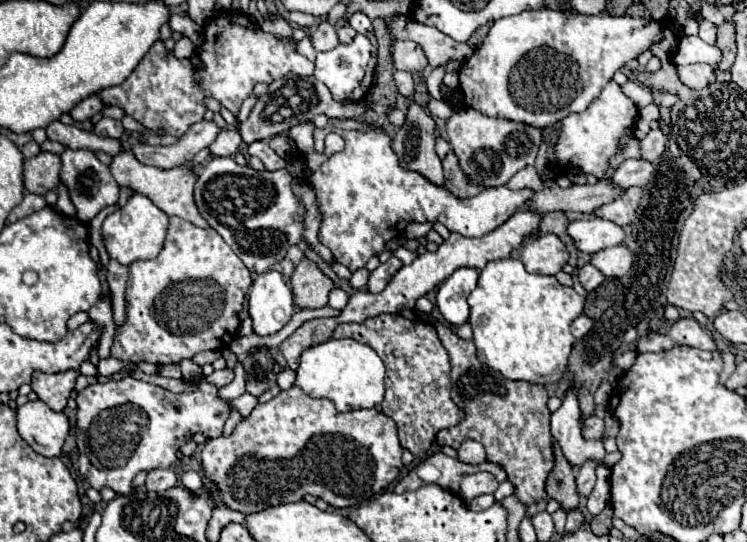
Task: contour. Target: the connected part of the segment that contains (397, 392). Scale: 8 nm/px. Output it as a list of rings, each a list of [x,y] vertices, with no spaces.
[[[379,314],[375,318],[367,318],[361,324],[339,324],[333,332],[333,338],[353,338],[377,350],[387,366],[385,398],[381,408],[397,422],[401,446],[411,450],[417,458],[425,456],[439,430],[451,428],[465,418],[465,412],[449,396],[449,354],[437,338],[433,326],[413,322],[403,314]]]

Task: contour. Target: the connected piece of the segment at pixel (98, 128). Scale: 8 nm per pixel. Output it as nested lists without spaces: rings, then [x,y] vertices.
[[[101,118],[95,126],[93,126],[93,132],[95,134],[103,134],[103,136],[109,136],[109,138],[121,138],[123,136],[123,126],[121,126],[121,122],[117,122],[117,120],[111,120],[111,118]]]

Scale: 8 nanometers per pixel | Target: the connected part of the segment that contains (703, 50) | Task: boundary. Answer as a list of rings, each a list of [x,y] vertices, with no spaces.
[[[681,36],[679,40],[679,52],[673,54],[671,62],[675,66],[705,62],[711,66],[719,66],[723,58],[723,52],[715,44],[705,44],[699,36]]]

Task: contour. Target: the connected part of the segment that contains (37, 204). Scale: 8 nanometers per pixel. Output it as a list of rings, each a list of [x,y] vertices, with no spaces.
[[[27,192],[25,198],[21,200],[21,204],[17,204],[17,206],[11,210],[9,222],[17,222],[17,220],[21,220],[21,218],[25,218],[25,216],[29,216],[29,214],[33,214],[33,212],[45,208],[45,206],[47,206],[47,202],[45,202],[43,196],[39,196],[39,194],[29,194],[29,192]]]

